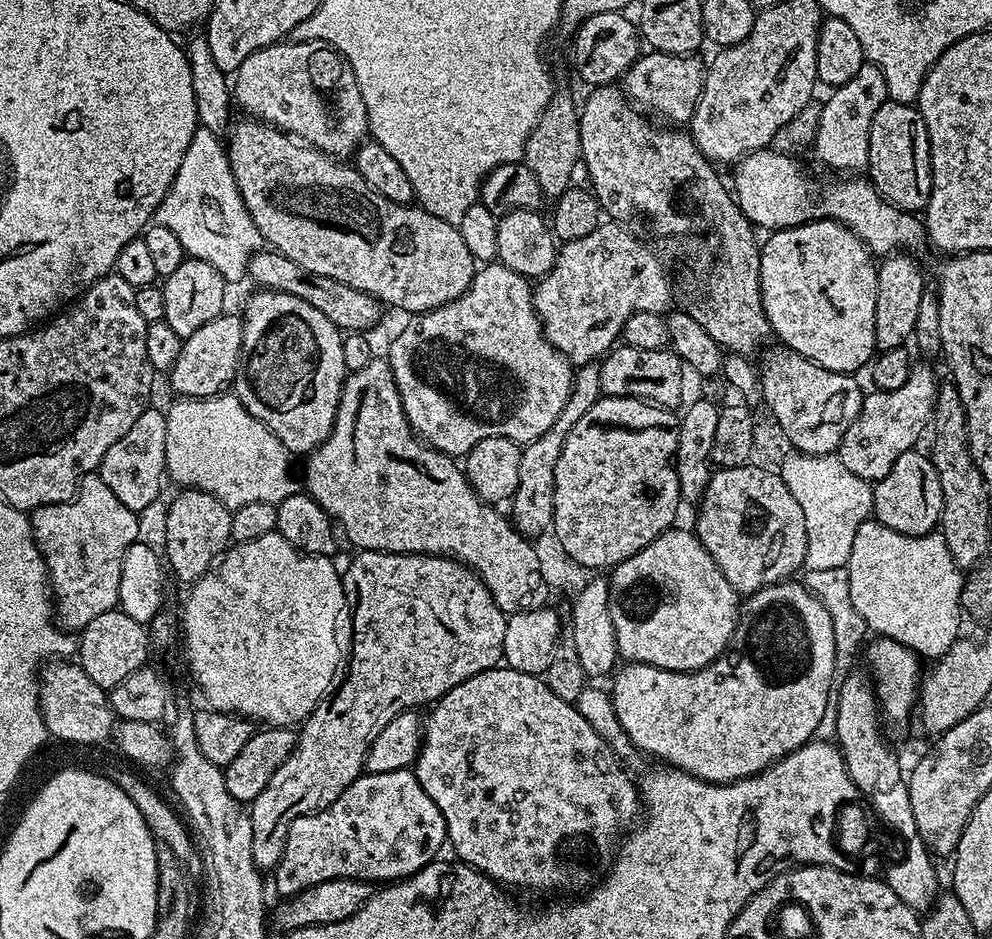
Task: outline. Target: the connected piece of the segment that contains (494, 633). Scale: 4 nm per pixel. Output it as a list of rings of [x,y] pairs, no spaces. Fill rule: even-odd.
[[[360,550],[352,558],[353,560],[348,564],[348,569],[345,567],[342,572],[344,591],[352,603],[350,608],[352,646],[346,675],[339,681],[338,687],[331,693],[330,699],[325,698],[304,719],[303,724],[299,725],[294,750],[286,758],[286,762],[282,762],[282,766],[278,766],[278,770],[274,770],[274,778],[270,778],[270,782],[266,782],[266,790],[262,790],[262,794],[258,794],[258,798],[251,801],[250,804],[252,833],[254,834],[254,842],[252,843],[254,862],[261,870],[275,869],[276,863],[282,858],[282,850],[288,837],[288,828],[296,819],[300,816],[309,816],[311,812],[317,812],[320,808],[330,807],[342,794],[342,790],[349,788],[360,777],[364,772],[364,759],[374,742],[374,738],[378,738],[378,734],[382,734],[382,730],[385,728],[386,722],[390,722],[390,718],[409,710],[419,709],[419,704],[431,705],[447,694],[454,686],[466,682],[466,678],[474,678],[478,674],[482,674],[482,670],[497,667],[504,658],[504,639],[506,638],[508,616],[496,605],[490,590],[486,590],[486,586],[480,581],[480,575],[473,572],[465,564],[453,560],[451,556],[422,556],[402,552],[365,552]]]

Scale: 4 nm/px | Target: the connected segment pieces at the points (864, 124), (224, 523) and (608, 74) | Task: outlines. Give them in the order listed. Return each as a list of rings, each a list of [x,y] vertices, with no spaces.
[[[864,63],[841,88],[831,89],[828,101],[820,104],[818,134],[814,153],[828,168],[844,174],[860,174],[868,167],[870,154],[870,122],[874,122],[874,113],[888,99],[888,87],[882,70],[873,64]]]
[[[186,488],[177,491],[168,513],[164,516],[164,548],[167,567],[180,580],[185,580],[191,586],[208,572],[209,568],[220,559],[222,553],[229,547],[232,535],[230,522],[232,512],[209,492],[197,488]]]
[[[599,12],[587,16],[576,29],[572,40],[572,60],[576,63],[576,72],[588,83],[588,86],[616,84],[642,52],[642,37],[635,23],[627,20],[624,12]]]

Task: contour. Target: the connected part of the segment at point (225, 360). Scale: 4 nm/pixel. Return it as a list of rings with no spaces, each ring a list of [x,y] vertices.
[[[222,314],[218,318],[206,322],[206,326],[194,330],[194,334],[183,337],[184,345],[178,354],[178,362],[174,362],[174,366],[170,370],[170,377],[172,376],[172,388],[176,391],[175,395],[177,397],[218,396],[227,389],[224,388],[227,384],[229,387],[229,385],[235,381],[236,370],[240,367],[240,347],[242,346],[244,326],[239,315],[228,315],[229,314]]]

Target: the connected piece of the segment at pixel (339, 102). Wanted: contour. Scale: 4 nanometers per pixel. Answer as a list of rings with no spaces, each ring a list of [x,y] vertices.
[[[292,40],[271,44],[246,58],[234,73],[234,100],[245,108],[249,117],[263,120],[274,128],[280,128],[324,152],[327,156],[348,158],[364,143],[369,135],[366,102],[362,102],[362,90],[354,78],[354,70],[340,53],[327,44],[310,40]]]

